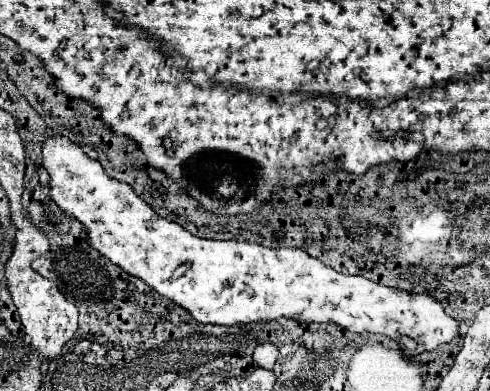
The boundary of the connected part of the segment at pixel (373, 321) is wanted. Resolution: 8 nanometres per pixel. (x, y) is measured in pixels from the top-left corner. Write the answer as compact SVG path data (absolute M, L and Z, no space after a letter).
M63 136L47 138L43 146L43 164L51 174L51 198L59 204L61 210L77 218L87 228L89 244L93 244L93 248L107 256L113 264L121 266L127 274L141 278L161 296L175 300L201 324L233 326L277 318L293 318L301 322L335 322L357 334L385 334L399 342L407 358L435 350L439 344L451 342L457 336L457 320L445 314L443 306L431 296L409 294L375 284L363 276L335 272L299 248L267 248L247 242L201 240L185 228L179 228L179 224L167 224L167 220L145 206L145 202L131 190L129 184L109 178L97 160L85 156L81 146L65 140Z

